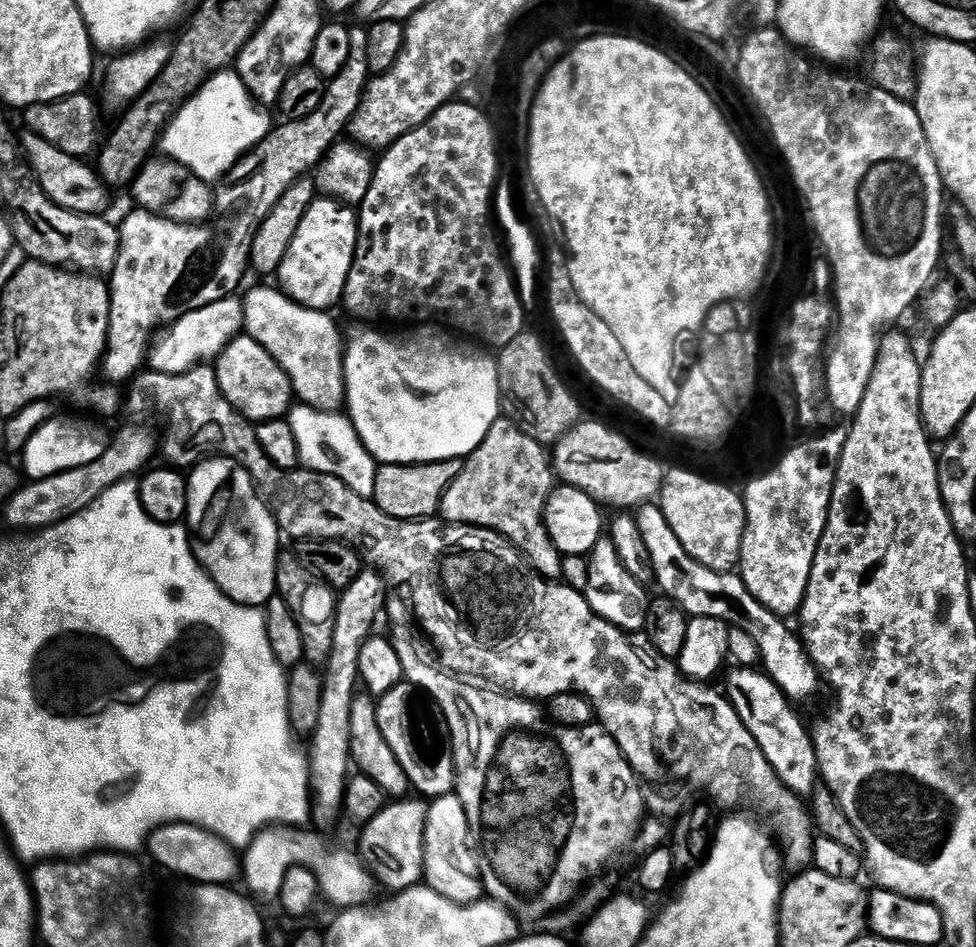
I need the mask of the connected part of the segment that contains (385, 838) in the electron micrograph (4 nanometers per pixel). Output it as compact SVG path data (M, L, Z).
M408 798L385 805L384 809L360 832L362 836L359 851L363 855L368 854L376 860L383 856L384 849L386 849L386 854L390 857L390 863L386 866L384 876L387 891L394 894L419 885L424 875L425 828L428 804L420 798L412 799Z

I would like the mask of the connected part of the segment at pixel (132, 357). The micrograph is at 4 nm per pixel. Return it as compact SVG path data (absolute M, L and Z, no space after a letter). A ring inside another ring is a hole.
M135 211L125 218L124 224L119 225L120 253L110 277L112 309L108 319L108 347L102 361L102 372L112 380L128 380L145 367L150 356L148 335L151 332L159 333L178 323L186 314L202 310L202 306L210 306L210 302L227 300L235 293L232 291L243 282L244 271L249 271L254 234L258 234L262 226L262 222L258 222L259 228L244 232L232 230L230 234L216 236L207 222L179 224L173 220L164 220L152 212Z

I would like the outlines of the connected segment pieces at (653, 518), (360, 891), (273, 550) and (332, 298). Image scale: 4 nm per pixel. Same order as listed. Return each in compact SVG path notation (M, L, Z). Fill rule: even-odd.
M652 502L640 505L635 513L638 530L641 531L642 540L650 552L653 569L656 572L658 588L661 588L667 599L673 600L678 607L684 609L692 618L705 620L722 620L733 628L741 628L757 643L760 651L762 668L767 675L772 677L789 701L797 702L810 695L818 684L818 673L808 658L807 649L803 640L795 631L787 628L785 621L775 616L750 590L746 590L746 582L735 571L715 572L702 562L690 558L678 542L678 534L670 530L670 522L662 514L662 510Z
M277 824L263 828L252 843L246 849L246 876L248 872L248 884L260 896L275 901L282 890L286 874L292 867L306 867L317 878L319 891L323 899L326 898L332 904L337 904L337 909L355 908L364 906L373 899L372 876L364 869L364 864L355 851L347 852L346 849L331 848L319 831L305 830L300 826Z
M204 458L187 473L186 479L186 524L198 541L194 548L196 561L207 568L208 575L234 602L267 605L278 592L276 570L282 551L282 533L273 509L269 505L267 508L256 493L253 473L236 460Z
M327 198L313 200L306 218L302 218L302 226L298 226L298 234L294 234L294 242L290 242L290 250L286 250L286 258L282 258L278 273L280 291L303 308L332 310L344 299L359 237L360 222L355 207Z

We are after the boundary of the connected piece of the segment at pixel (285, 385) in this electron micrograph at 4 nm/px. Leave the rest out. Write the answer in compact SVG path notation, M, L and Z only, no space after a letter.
M241 334L214 364L222 394L247 420L283 420L294 407L294 391L286 370L254 338Z

